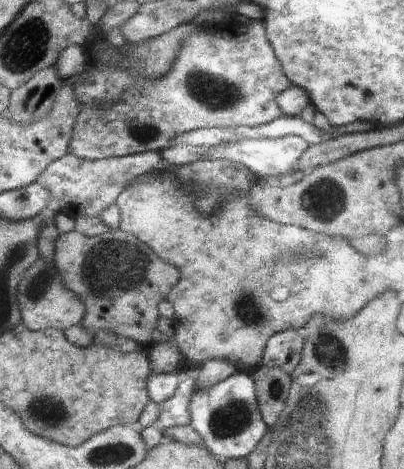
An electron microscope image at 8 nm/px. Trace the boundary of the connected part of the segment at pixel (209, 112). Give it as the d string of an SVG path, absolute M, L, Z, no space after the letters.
M229 19L220 24L202 25L193 29L183 39L182 44L178 47L177 55L171 64L170 70L157 78L154 88L146 92L129 91L123 92L122 96L114 104L105 104L104 106L96 106L95 104L83 104L80 107L79 115L74 123L72 134L70 137L68 153L84 160L102 160L115 156L126 156L129 154L138 154L141 152L160 152L171 142L174 137L191 129L199 129L201 127L223 127L230 128L235 126L260 126L268 124L273 120L279 119L284 115L278 104L278 95L285 91L292 83L283 71L281 62L277 59L273 51L271 42L266 36L266 27L262 19L248 19L245 23L239 23Z

